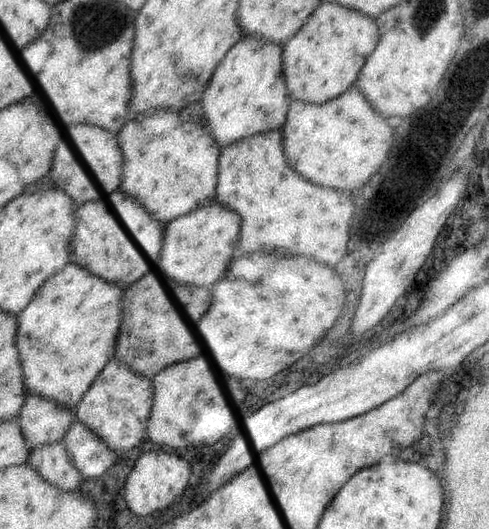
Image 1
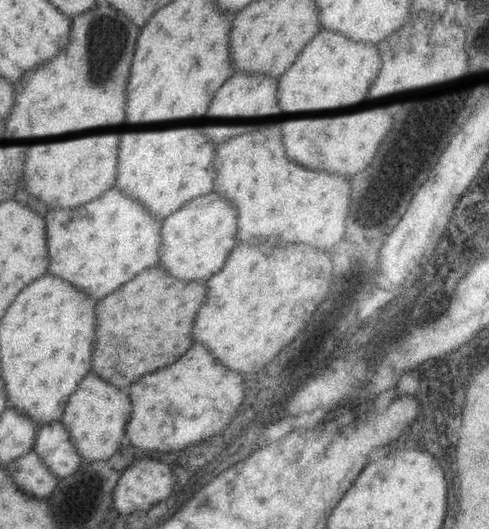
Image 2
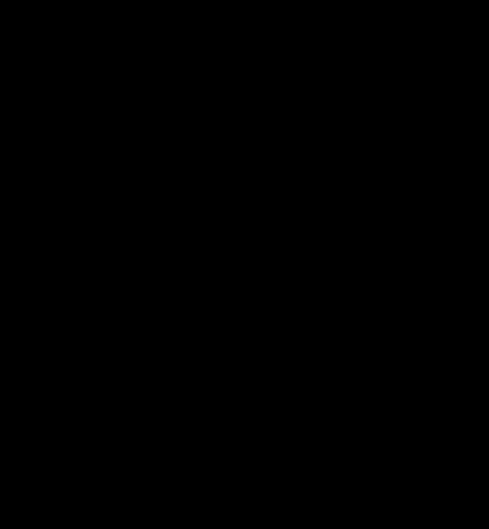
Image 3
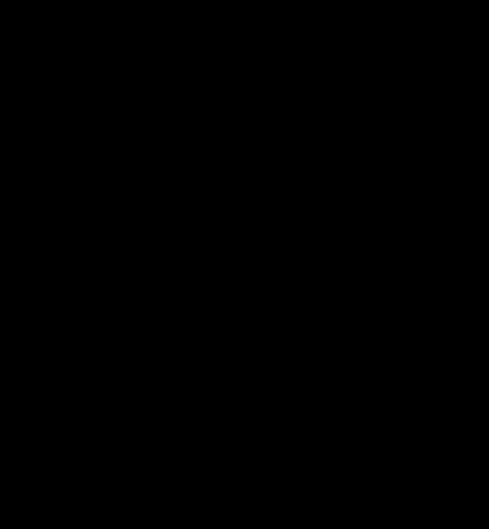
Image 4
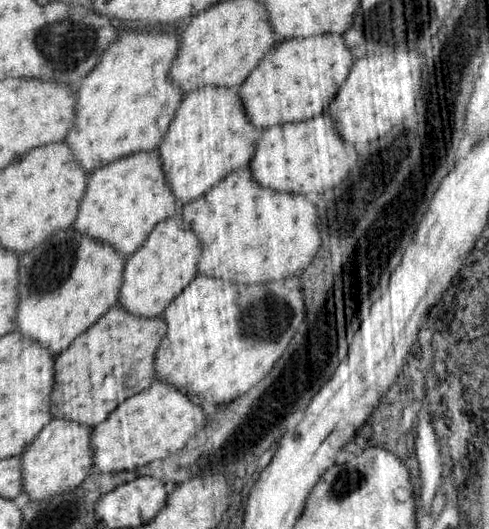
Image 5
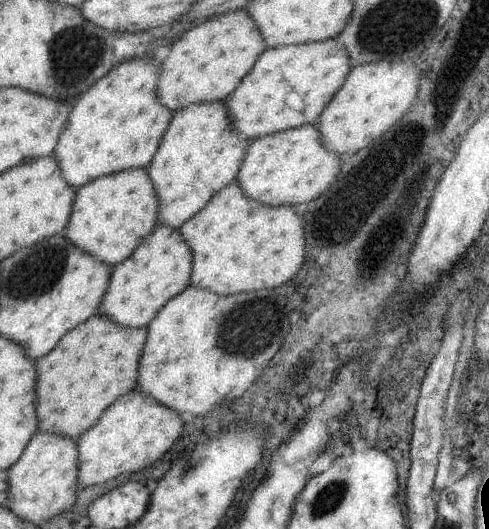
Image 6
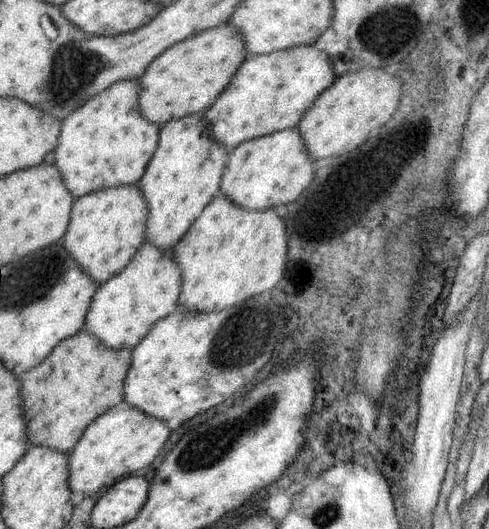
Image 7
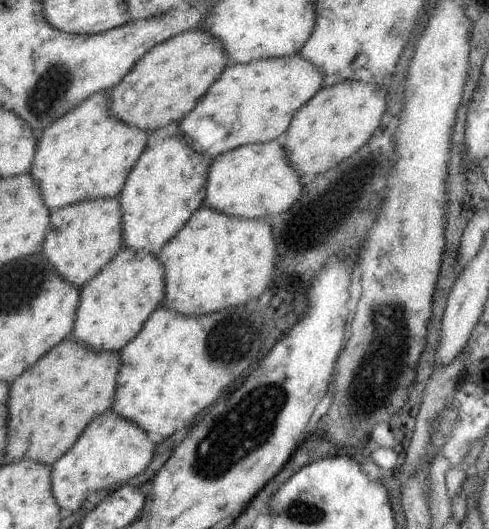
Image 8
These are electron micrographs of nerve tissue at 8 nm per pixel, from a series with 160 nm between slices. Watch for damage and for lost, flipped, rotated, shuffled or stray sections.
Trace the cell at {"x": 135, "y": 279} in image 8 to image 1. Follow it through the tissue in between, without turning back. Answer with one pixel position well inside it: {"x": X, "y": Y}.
{"x": 197, "y": 247}

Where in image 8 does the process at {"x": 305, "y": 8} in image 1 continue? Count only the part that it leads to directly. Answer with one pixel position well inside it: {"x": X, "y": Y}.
{"x": 160, "y": 88}

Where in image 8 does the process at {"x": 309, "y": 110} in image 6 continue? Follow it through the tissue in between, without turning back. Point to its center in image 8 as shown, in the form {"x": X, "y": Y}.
{"x": 255, "y": 100}

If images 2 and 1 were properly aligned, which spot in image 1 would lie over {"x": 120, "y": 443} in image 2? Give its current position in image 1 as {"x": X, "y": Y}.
{"x": 133, "y": 445}

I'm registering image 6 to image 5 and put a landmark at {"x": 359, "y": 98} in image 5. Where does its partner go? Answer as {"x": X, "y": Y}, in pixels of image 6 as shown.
{"x": 362, "y": 97}

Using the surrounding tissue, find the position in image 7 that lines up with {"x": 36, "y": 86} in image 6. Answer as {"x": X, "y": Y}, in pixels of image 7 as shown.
{"x": 40, "y": 87}

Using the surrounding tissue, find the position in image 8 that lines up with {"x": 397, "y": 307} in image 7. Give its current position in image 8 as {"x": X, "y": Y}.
{"x": 396, "y": 313}

